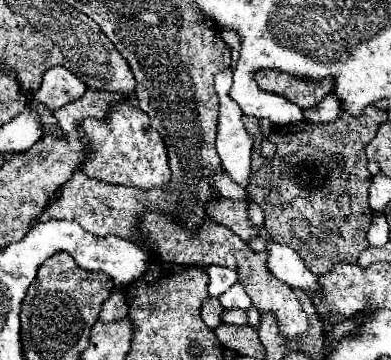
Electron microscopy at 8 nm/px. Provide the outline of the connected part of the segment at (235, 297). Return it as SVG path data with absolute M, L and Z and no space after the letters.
M235 283L233 287L229 287L223 295L219 295L219 301L223 307L239 307L243 311L249 311L251 309L251 301L249 301L249 295L245 293L243 285Z

